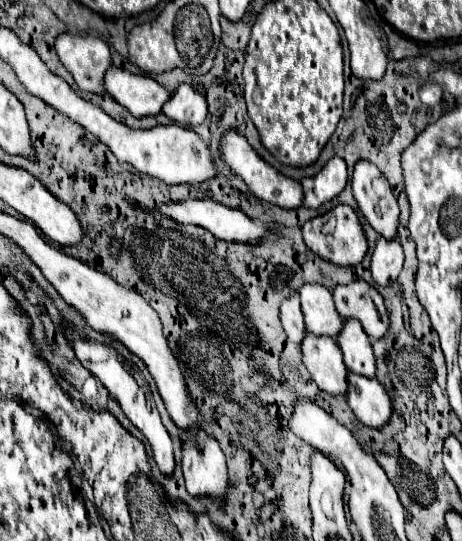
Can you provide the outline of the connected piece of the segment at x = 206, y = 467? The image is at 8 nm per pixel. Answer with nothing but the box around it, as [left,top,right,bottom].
[182,427,226,497]

